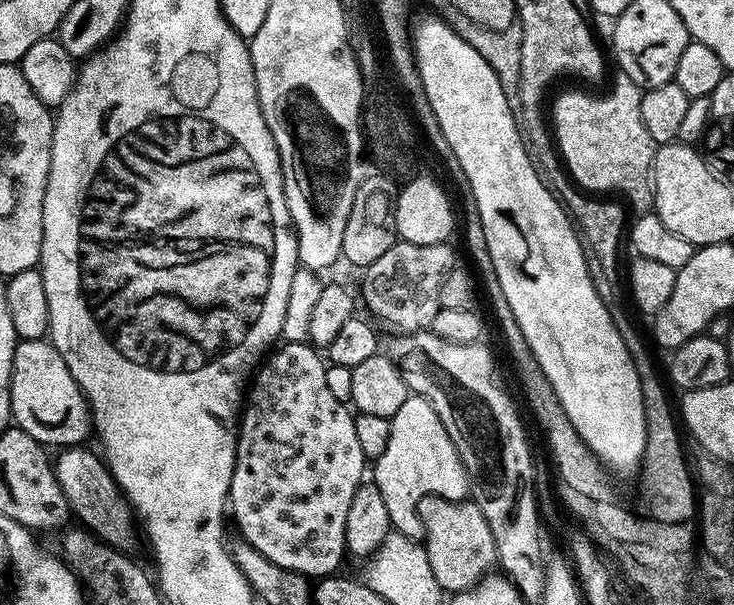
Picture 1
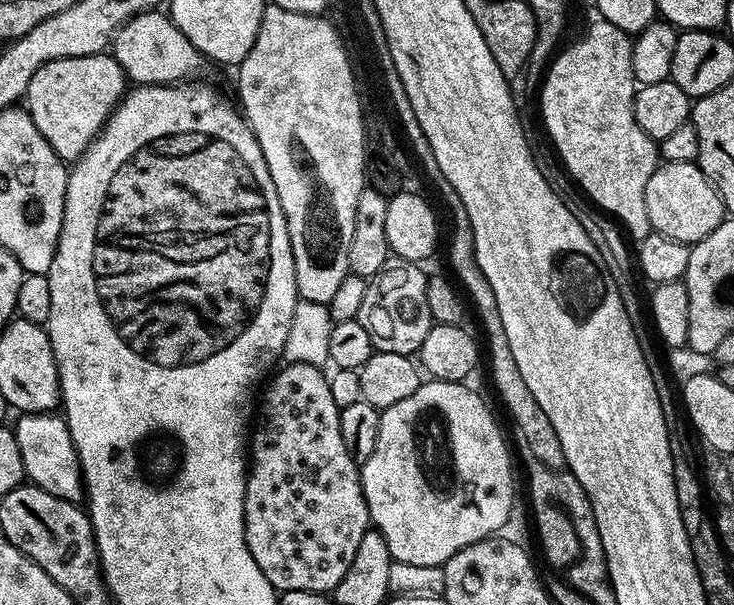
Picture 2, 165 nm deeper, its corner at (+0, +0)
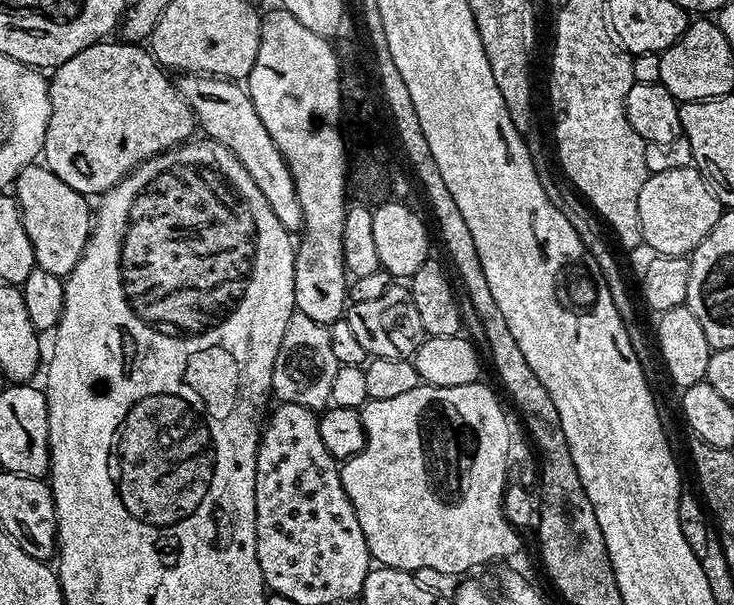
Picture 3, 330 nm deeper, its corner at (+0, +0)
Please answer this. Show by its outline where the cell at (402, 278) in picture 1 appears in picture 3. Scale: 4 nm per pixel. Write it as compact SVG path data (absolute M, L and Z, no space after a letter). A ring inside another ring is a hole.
M390 287L386 294L372 299L371 302L349 303L346 308L346 319L350 322L350 330L354 330L362 350L366 350L369 357L407 360L415 357L418 346L426 339L422 318L418 318L414 298L407 287Z

